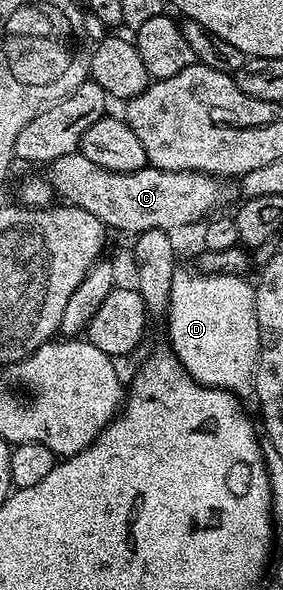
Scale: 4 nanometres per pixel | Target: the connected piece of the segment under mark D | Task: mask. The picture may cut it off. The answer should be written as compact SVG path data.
M178 270L173 273L169 291L169 344L178 362L200 384L208 388L226 388L245 398L257 379L257 360L261 356L261 331L257 317L257 293L245 276L208 276L206 272Z

